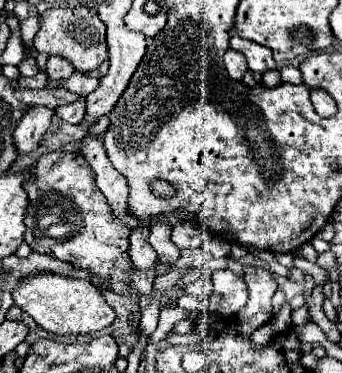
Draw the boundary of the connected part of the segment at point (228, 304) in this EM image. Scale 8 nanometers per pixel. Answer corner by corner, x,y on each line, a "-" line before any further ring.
231,270
213,272
213,294
209,298
209,312
219,318
235,316
247,302
245,282

